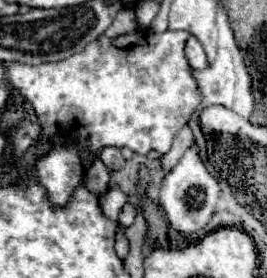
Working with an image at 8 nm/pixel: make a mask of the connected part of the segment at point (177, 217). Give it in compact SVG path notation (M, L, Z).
M192 145L192 147L184 153L184 157L176 163L176 167L164 177L164 181L162 181L162 185L160 185L158 203L160 203L162 211L166 213L170 231L190 235L190 233L194 233L194 231L204 229L206 223L208 223L210 217L212 217L214 205L216 205L216 201L218 201L218 193L220 193L218 181L206 171L202 159L198 157L198 149Z

